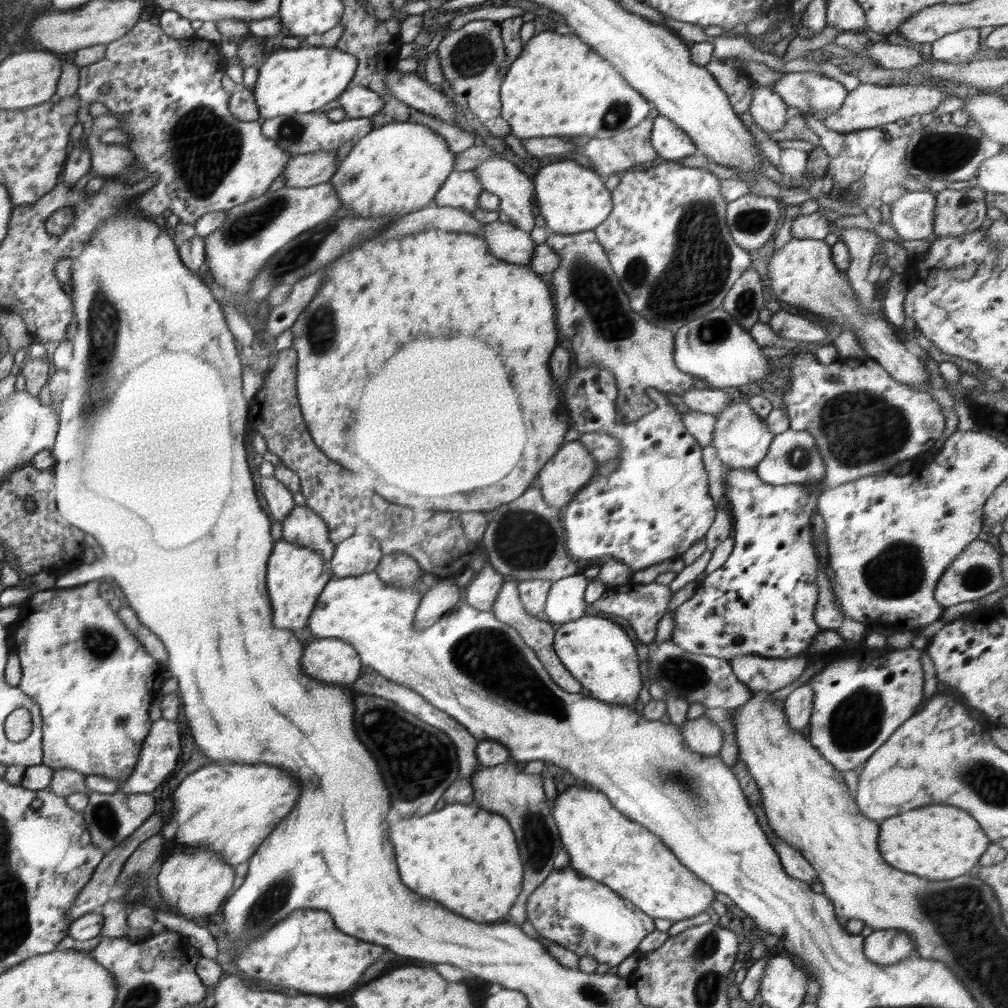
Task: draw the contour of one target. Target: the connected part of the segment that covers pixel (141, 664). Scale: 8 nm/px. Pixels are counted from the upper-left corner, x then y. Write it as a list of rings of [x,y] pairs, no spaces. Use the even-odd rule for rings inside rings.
[[[96,580],[78,587],[58,589],[52,588],[33,594],[29,600],[20,607],[20,615],[12,625],[12,638],[16,652],[19,654],[20,664],[24,664],[22,678],[17,684],[19,689],[23,689],[25,693],[36,704],[40,704],[39,708],[44,708],[44,750],[48,752],[48,756],[43,756],[44,766],[50,767],[54,771],[71,768],[87,775],[105,776],[114,781],[122,781],[124,783],[128,777],[134,772],[136,763],[138,762],[140,751],[148,731],[152,724],[148,718],[148,708],[152,704],[154,694],[158,695],[163,682],[167,679],[166,665],[156,662],[150,654],[144,652],[142,644],[130,634],[124,624],[120,622],[120,618],[116,616],[114,610],[108,608],[108,602],[104,602],[98,594],[98,586],[102,580]]]

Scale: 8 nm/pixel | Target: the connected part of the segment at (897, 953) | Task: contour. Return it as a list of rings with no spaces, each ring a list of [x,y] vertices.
[[[896,928],[876,930],[863,942],[863,951],[868,960],[890,966],[902,958],[917,956],[917,944],[913,938]]]

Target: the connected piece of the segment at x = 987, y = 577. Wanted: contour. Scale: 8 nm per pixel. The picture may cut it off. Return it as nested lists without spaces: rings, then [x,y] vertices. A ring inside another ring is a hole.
[[[981,537],[973,540],[951,563],[940,577],[934,591],[938,604],[944,607],[983,598],[1004,585],[1001,569],[1001,552]]]

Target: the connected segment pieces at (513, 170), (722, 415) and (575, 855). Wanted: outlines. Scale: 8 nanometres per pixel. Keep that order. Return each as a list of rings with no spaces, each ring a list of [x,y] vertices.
[[[499,156],[484,159],[473,172],[480,181],[481,188],[484,191],[491,192],[500,198],[499,211],[505,212],[512,220],[512,224],[520,230],[531,232],[534,228],[534,212],[532,211],[532,196],[534,196],[534,183],[526,176],[526,173],[520,171],[514,163]]]
[[[736,396],[718,414],[715,415],[714,436],[712,444],[716,449],[718,458],[732,468],[755,470],[759,462],[767,455],[770,444],[774,440],[769,432],[766,422],[760,418],[746,400]]]
[[[586,785],[582,788],[566,788],[556,798],[552,817],[557,825],[561,845],[570,856],[571,867],[589,879],[609,886],[617,895],[635,904],[646,916],[652,919],[664,918],[672,922],[685,920],[702,914],[707,906],[716,900],[715,890],[678,861],[678,858],[662,844],[662,839],[658,835],[632,822],[628,816],[616,810],[602,792]]]

